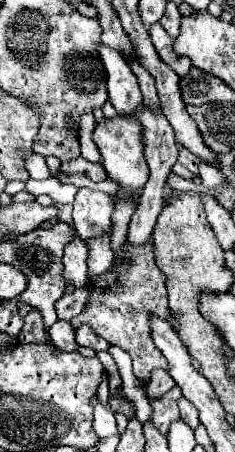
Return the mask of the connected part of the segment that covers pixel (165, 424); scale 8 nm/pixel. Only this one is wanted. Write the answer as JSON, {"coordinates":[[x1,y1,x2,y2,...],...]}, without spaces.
{"coordinates":[[173,387,169,393,165,393,157,399,151,399,151,407,153,407,151,423,155,425,155,429,159,429,161,435,167,435,169,425,179,419,179,409,177,409,177,399,179,397,181,397,179,387]]}

